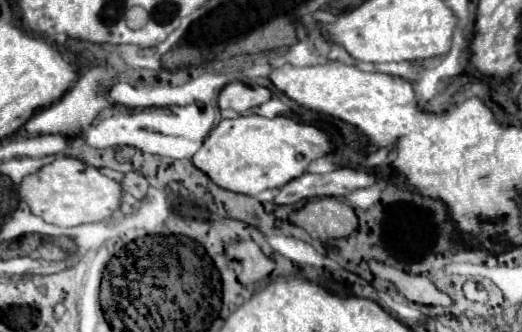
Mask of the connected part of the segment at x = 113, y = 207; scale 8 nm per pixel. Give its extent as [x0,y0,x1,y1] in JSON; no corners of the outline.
[18,158,122,226]

